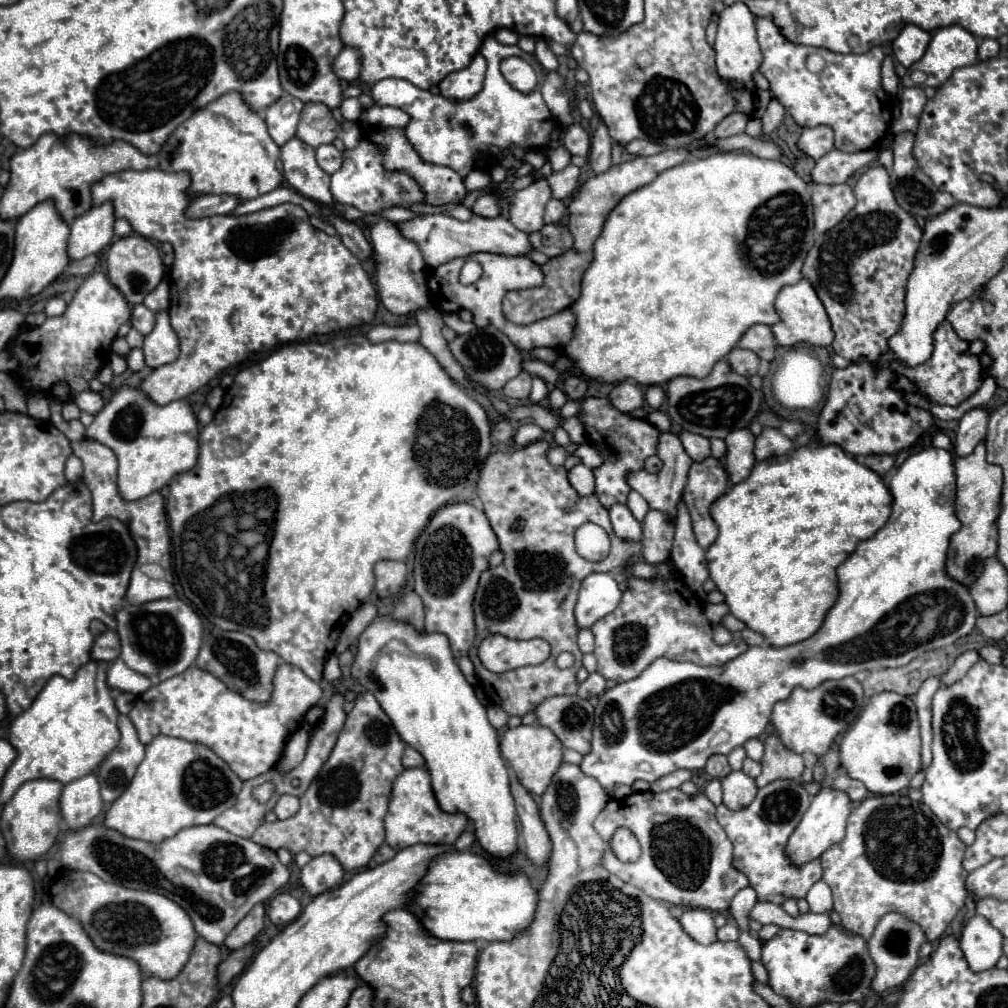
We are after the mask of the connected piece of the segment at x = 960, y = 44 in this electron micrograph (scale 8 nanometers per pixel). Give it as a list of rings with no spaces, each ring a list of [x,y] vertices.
[[[960,25],[938,29],[924,53],[924,57],[912,65],[912,70],[927,74],[925,84],[940,87],[954,69],[978,63],[978,41]]]

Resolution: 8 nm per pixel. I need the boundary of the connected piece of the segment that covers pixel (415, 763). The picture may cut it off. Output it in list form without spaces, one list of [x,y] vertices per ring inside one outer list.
[[[406,747],[404,757],[402,757],[402,765],[404,765],[406,769],[410,769],[410,767],[424,767],[424,757],[422,757],[416,749]]]

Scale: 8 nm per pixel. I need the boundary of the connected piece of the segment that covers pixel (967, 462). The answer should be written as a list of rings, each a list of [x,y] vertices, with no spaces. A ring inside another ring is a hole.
[[[980,443],[968,457],[956,459],[956,517],[962,523],[960,531],[950,537],[950,549],[946,557],[946,575],[966,589],[972,589],[978,575],[984,571],[984,561],[996,555],[998,535],[996,517],[1000,513],[1000,491],[1002,491],[1002,469],[986,463],[986,447]]]

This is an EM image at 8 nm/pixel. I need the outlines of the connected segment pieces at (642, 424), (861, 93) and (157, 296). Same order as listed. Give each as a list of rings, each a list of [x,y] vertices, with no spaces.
[[[606,397],[582,399],[580,401],[578,419],[584,425],[588,443],[592,447],[596,447],[600,457],[604,459],[604,463],[600,467],[592,469],[594,471],[594,479],[596,479],[594,495],[600,499],[600,503],[606,509],[610,509],[612,505],[618,505],[618,503],[626,505],[628,493],[632,491],[632,487],[628,485],[628,475],[640,471],[642,463],[650,455],[656,453],[660,431],[654,425],[646,423],[644,419],[634,419],[634,417],[628,417],[628,415],[616,411]]]
[[[756,19],[756,31],[758,31],[760,49],[764,55],[760,73],[770,81],[772,95],[784,105],[786,113],[800,127],[818,127],[818,125],[832,127],[834,147],[844,153],[866,151],[880,143],[880,139],[886,135],[892,123],[892,99],[880,85],[880,67],[884,59],[884,53],[880,47],[872,47],[868,53],[862,53],[862,55],[840,55],[828,49],[794,45],[780,35],[778,27],[770,19]]]
[[[162,281],[152,293],[148,293],[142,301],[150,311],[162,311],[162,309],[168,309],[168,303],[170,303],[170,297],[168,297],[168,281]]]

